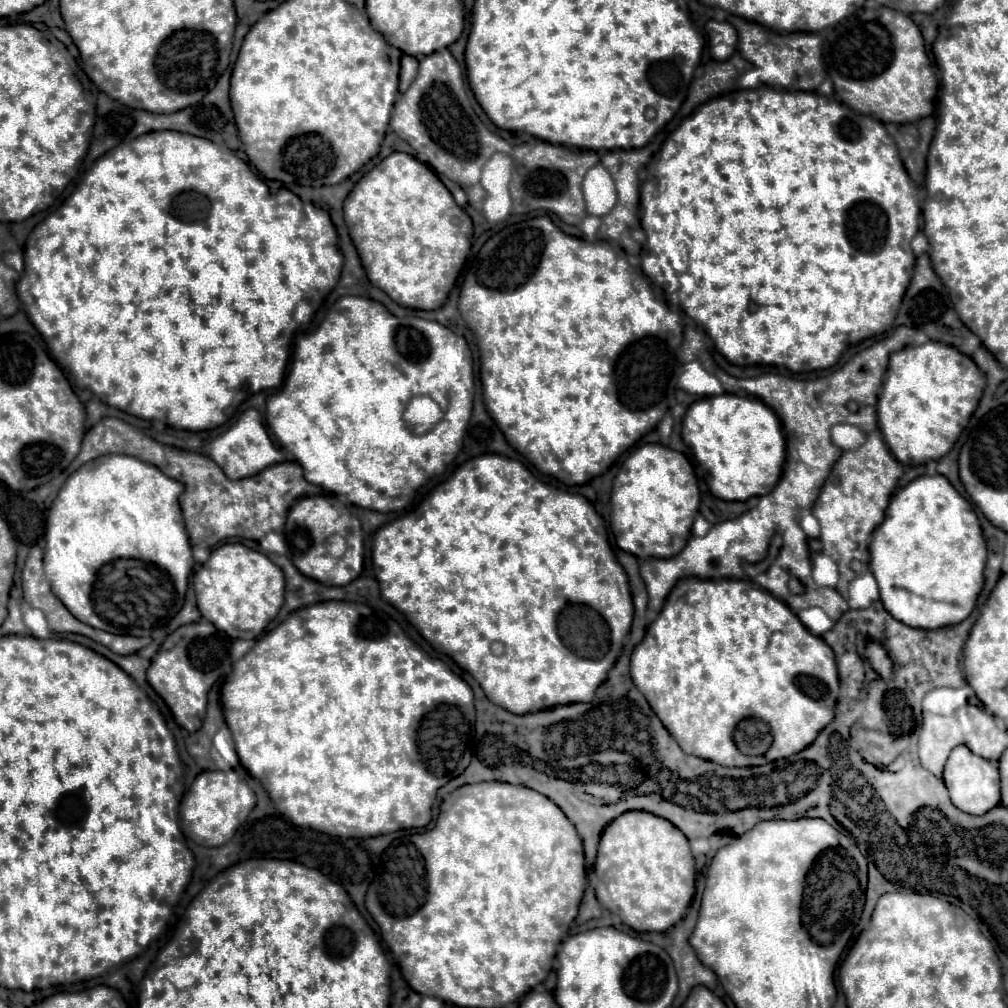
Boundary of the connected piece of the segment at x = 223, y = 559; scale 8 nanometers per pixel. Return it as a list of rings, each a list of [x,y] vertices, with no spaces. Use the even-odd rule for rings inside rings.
[[[239,542],[221,544],[193,576],[193,588],[201,616],[231,638],[253,640],[277,616],[283,606],[283,572],[265,554]]]

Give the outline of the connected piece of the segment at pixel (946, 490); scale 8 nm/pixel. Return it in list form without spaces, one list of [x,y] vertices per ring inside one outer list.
[[[941,474],[919,476],[893,494],[889,508],[885,510],[883,524],[879,524],[873,532],[869,556],[869,568],[879,584],[885,610],[895,620],[901,620],[911,628],[933,630],[959,624],[973,612],[977,596],[985,584],[983,568],[987,562],[987,544],[979,518],[973,506]]]

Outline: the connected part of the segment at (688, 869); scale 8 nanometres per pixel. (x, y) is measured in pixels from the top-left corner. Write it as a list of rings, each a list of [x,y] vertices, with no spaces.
[[[625,812],[605,828],[595,874],[599,904],[637,932],[665,932],[685,914],[695,894],[695,860],[685,834],[649,812]]]

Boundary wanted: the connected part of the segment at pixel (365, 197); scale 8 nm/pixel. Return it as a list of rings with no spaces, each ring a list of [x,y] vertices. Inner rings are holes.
[[[393,152],[353,186],[343,210],[373,286],[405,308],[437,310],[443,306],[469,254],[473,224],[427,164],[411,154]]]

